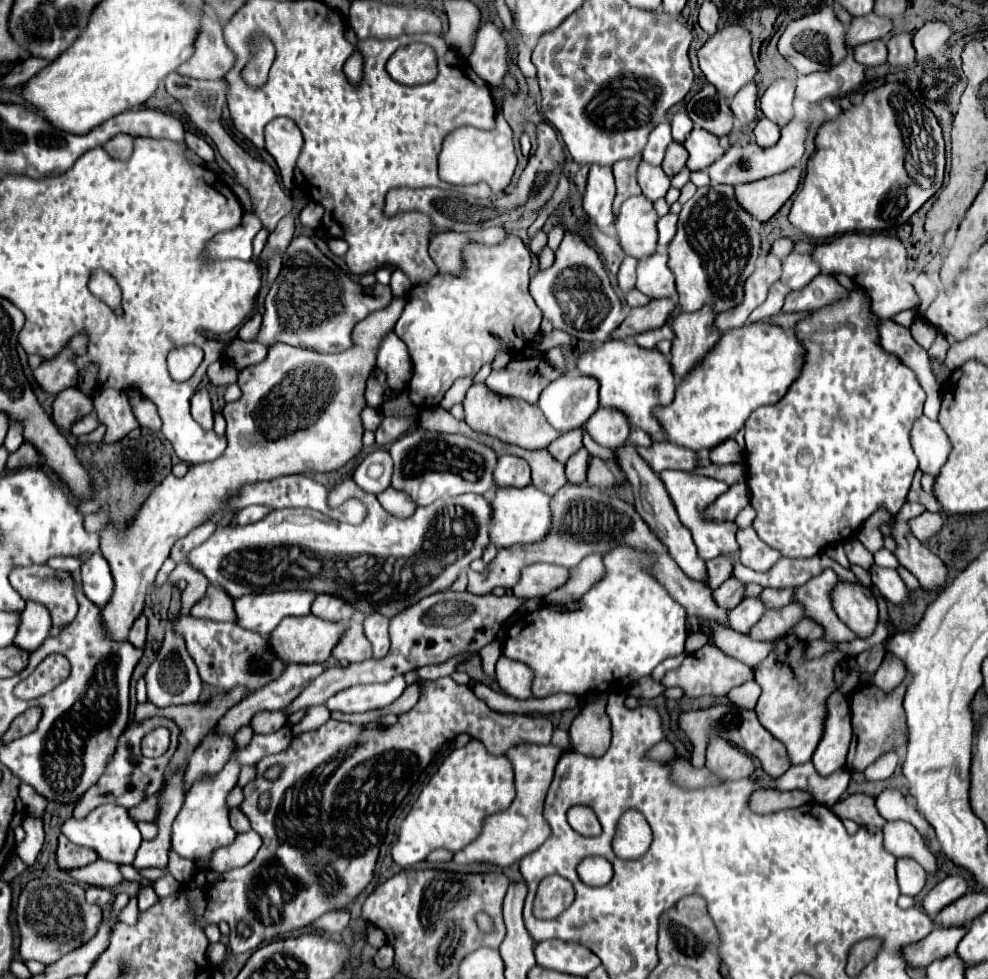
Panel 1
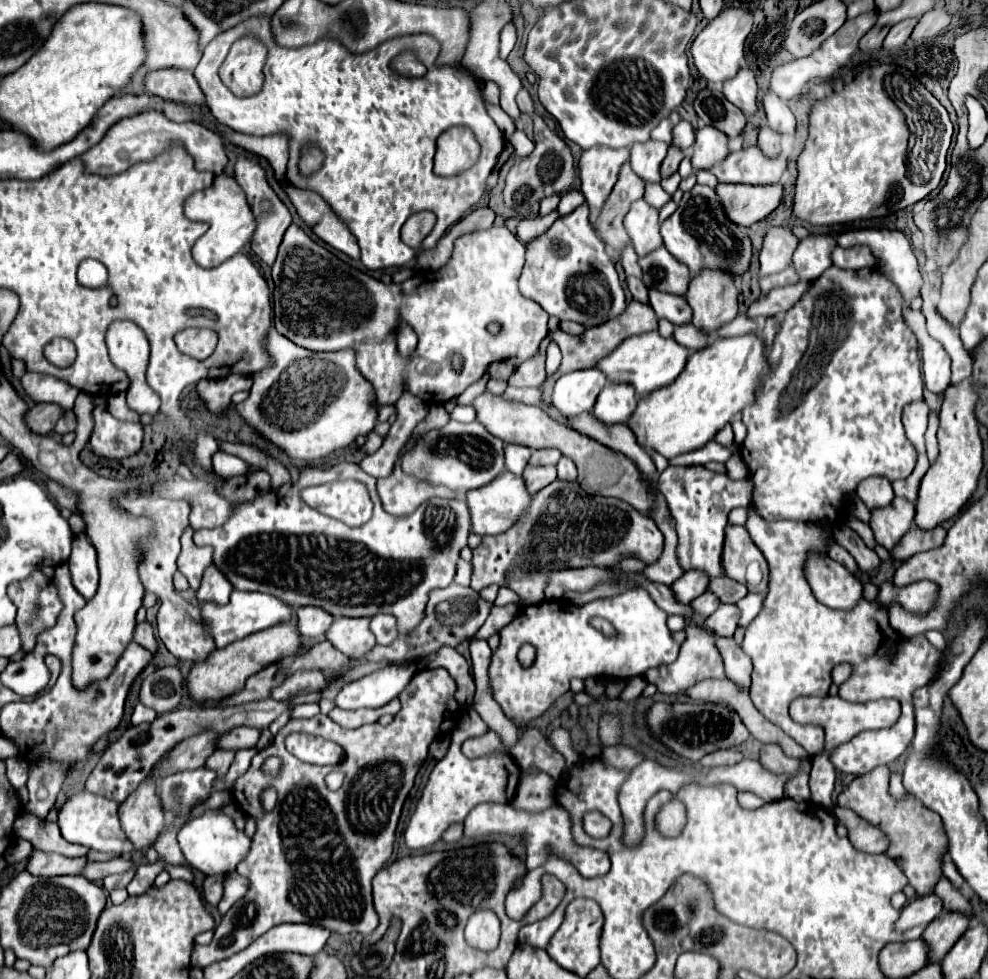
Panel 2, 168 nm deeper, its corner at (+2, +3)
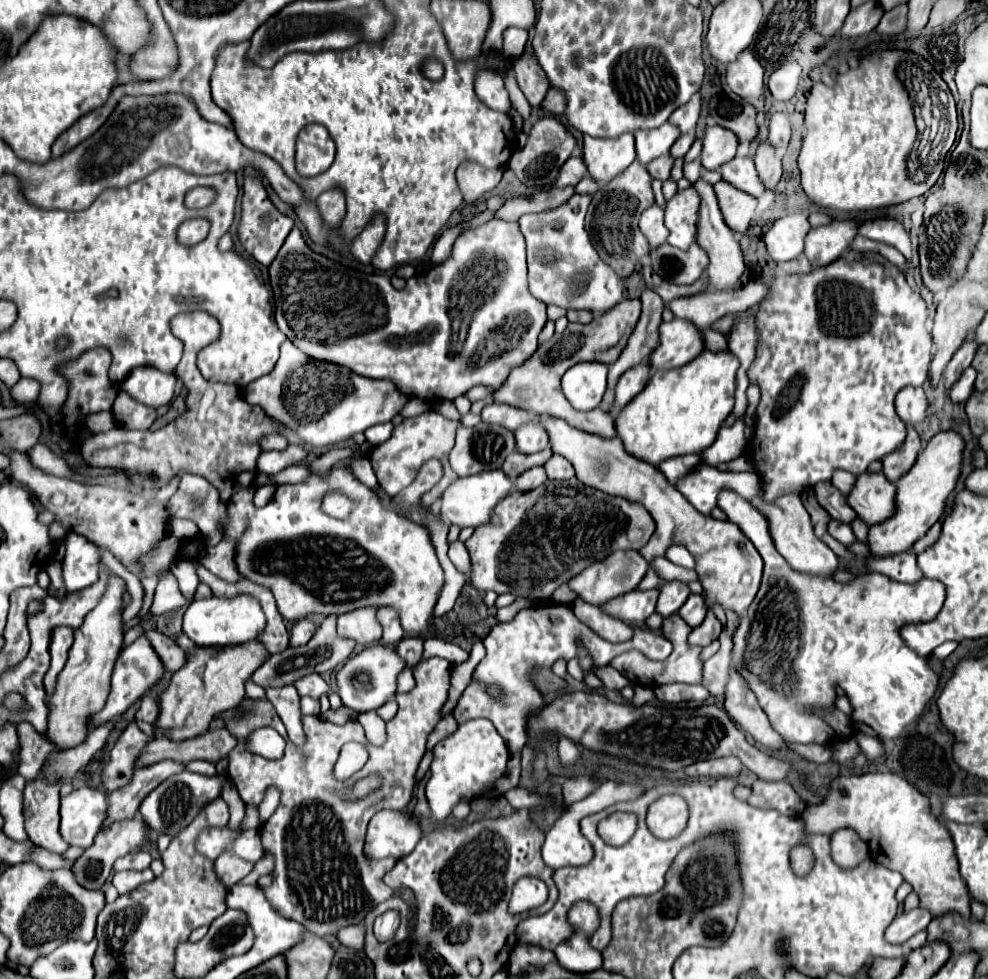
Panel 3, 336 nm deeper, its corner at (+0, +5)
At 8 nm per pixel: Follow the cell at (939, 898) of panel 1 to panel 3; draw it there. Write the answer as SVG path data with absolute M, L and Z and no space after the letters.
M921 906L909 910L909 912L903 912L889 924L889 928L885 932L885 940L891 944L901 944L901 942L909 940L915 932L925 930L927 924L931 922L931 918L933 918L933 914Z

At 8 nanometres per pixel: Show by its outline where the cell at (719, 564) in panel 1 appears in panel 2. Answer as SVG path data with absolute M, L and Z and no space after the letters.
M685 572L679 580L671 584L671 590L681 604L689 604L707 590L707 582L709 578L703 572Z

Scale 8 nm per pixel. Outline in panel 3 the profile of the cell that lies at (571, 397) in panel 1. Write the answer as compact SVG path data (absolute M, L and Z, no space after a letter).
M599 362L575 364L563 374L561 388L575 410L597 408L607 390L607 366Z

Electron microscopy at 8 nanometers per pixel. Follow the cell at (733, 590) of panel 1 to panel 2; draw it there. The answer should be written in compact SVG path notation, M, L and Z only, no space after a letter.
M703 592L699 598L695 598L695 600L691 602L691 606L693 606L693 610L695 610L695 614L697 614L699 618L709 618L709 616L717 610L719 604L721 604L721 602L719 602L717 596L711 594L711 592Z

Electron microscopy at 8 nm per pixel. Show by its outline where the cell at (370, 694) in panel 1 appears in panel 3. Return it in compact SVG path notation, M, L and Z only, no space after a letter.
M373 644L365 648L361 654L347 660L347 664L337 672L339 696L347 708L357 712L369 712L383 706L397 692L397 676L405 668L405 662L395 654L395 648Z

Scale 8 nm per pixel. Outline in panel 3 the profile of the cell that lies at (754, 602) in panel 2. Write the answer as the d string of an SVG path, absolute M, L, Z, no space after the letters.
M727 610L727 626L721 632L721 648L719 652L709 658L703 664L703 684L709 688L711 696L723 696L725 692L725 684L727 684L727 672L731 666L731 646L733 646L733 634L737 630L739 624L739 614L735 614L733 610Z

